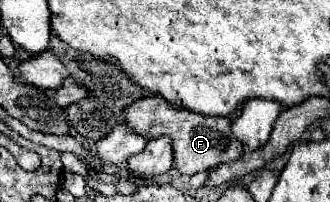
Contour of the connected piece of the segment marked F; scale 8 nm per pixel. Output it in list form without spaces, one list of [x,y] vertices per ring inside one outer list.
[[[150,95],[144,99],[138,99],[124,111],[126,123],[140,135],[148,135],[150,139],[160,135],[172,137],[174,147],[174,165],[182,175],[194,175],[198,171],[208,171],[212,167],[218,167],[220,163],[228,163],[238,159],[243,151],[241,144],[230,131],[232,121],[228,117],[206,117],[194,111],[188,111],[178,105],[170,105],[166,99],[158,95]]]

